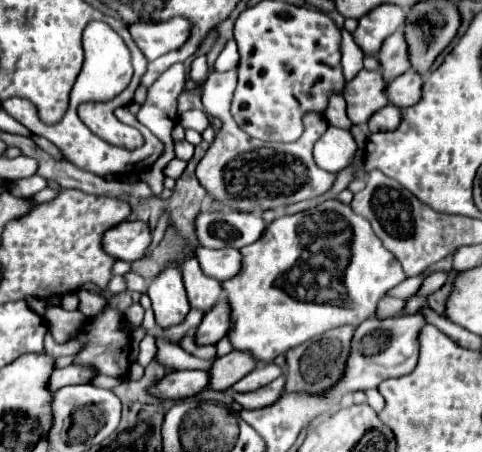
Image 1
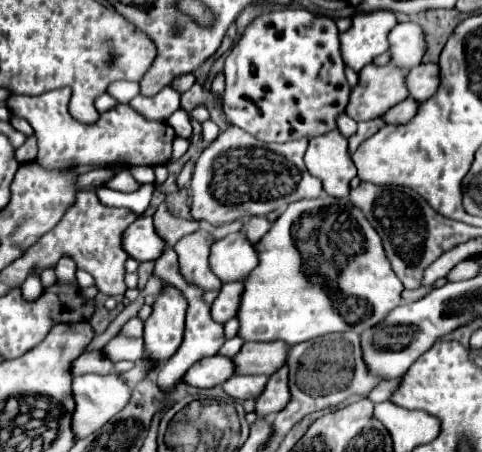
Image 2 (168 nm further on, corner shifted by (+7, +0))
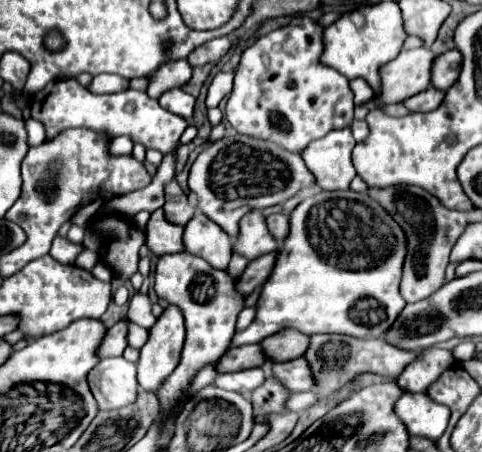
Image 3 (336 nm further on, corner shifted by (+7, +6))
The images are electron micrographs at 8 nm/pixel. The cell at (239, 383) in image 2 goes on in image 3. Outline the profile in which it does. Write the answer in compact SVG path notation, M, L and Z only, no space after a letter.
M249 368L241 372L231 372L231 374L221 374L215 380L215 386L231 392L241 392L249 394L255 388L259 388L265 382L265 370L263 368Z

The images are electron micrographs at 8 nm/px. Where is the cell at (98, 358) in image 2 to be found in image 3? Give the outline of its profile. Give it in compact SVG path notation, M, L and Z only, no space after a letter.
M119 320L115 326L109 328L109 332L99 348L99 356L101 358L121 356L125 346L127 346L127 320Z

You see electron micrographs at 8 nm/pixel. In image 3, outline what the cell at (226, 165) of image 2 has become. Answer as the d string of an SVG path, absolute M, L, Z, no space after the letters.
M243 134L221 138L207 146L189 172L189 188L197 194L197 208L217 222L233 240L237 238L237 224L245 212L283 204L311 184L315 184L315 178L299 154Z

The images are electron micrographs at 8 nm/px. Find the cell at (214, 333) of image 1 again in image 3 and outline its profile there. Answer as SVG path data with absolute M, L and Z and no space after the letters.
M269 252L265 256L259 256L257 260L251 260L251 264L245 268L245 272L237 282L237 290L243 296L249 296L257 286L265 284L265 280L269 278L269 272L273 270L275 260L277 260L277 252Z

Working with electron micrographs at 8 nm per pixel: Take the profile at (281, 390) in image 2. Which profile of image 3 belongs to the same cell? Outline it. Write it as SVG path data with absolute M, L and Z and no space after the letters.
M305 358L273 364L273 376L277 380L281 380L281 384L285 384L293 394L315 390L315 382L317 382L315 374L309 368L309 362Z

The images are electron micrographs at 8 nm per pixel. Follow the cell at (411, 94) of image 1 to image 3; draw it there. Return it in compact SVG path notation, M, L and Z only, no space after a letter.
M449 50L437 56L433 62L433 74L431 74L433 86L439 90L449 90L457 82L457 76L461 72L461 60L463 56L459 50Z

